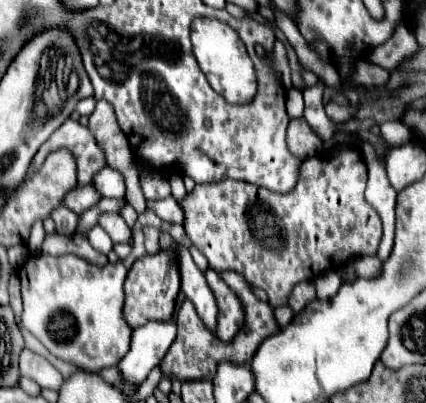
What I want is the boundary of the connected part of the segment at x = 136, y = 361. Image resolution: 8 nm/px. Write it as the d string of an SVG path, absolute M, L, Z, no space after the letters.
M150 321L132 331L128 353L120 359L120 377L128 385L140 385L148 373L162 361L168 347L176 339L176 321Z

